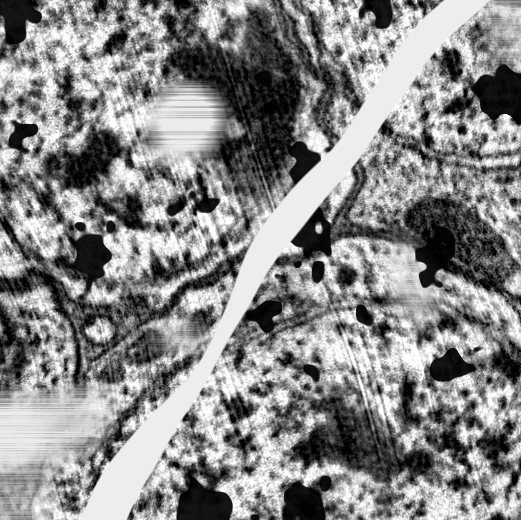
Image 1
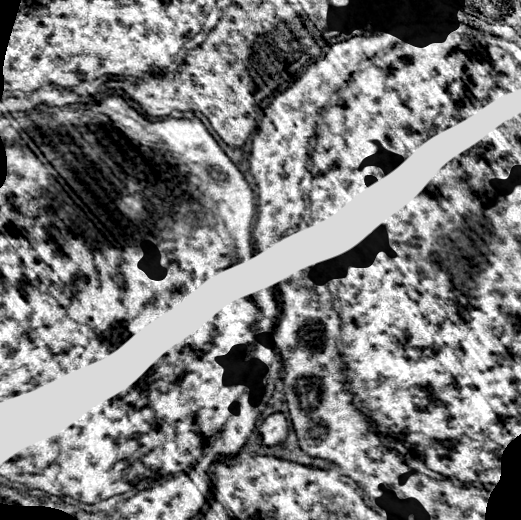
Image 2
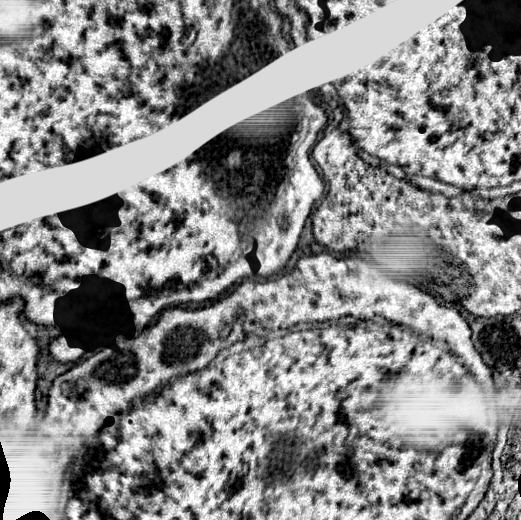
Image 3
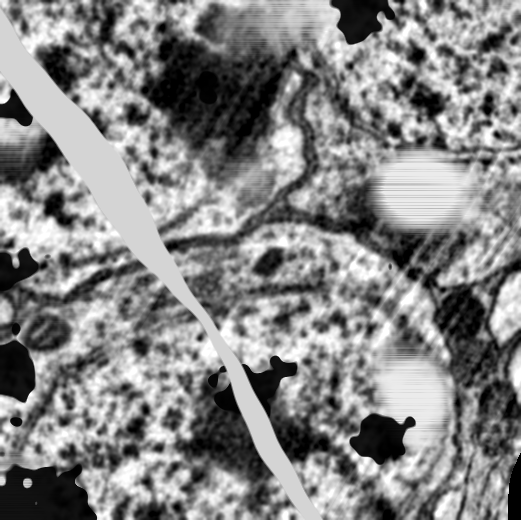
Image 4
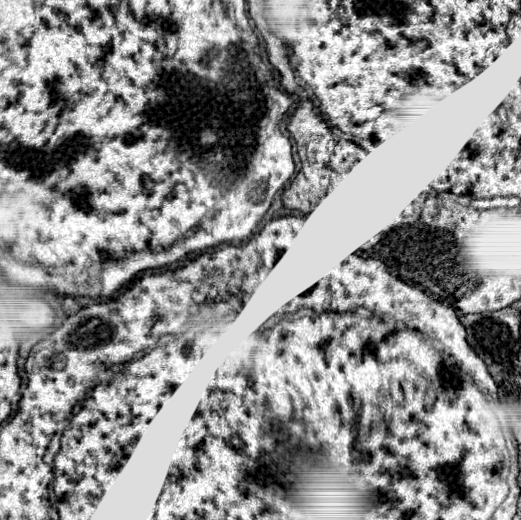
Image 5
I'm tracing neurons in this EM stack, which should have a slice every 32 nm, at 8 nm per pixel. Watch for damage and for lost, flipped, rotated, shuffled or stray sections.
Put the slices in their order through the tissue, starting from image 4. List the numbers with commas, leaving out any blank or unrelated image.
4, 5, 1, 2, 3

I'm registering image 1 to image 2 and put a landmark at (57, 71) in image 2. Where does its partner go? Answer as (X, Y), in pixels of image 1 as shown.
(333, 25)

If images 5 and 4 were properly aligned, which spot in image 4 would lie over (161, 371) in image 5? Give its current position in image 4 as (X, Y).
(113, 371)

